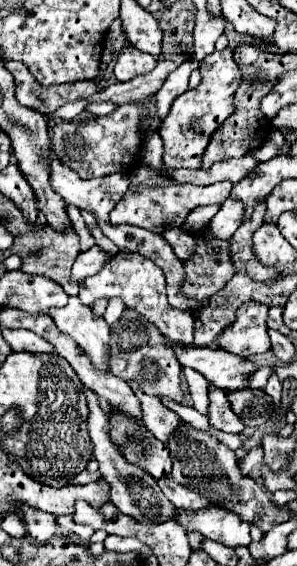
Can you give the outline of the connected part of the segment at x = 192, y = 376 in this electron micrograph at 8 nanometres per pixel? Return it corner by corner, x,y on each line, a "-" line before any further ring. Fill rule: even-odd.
183,368
183,374
185,374
185,380
187,380
187,386
189,386
189,394
193,398
193,408
197,412
203,412
207,414
207,388
209,388
209,382
193,368

